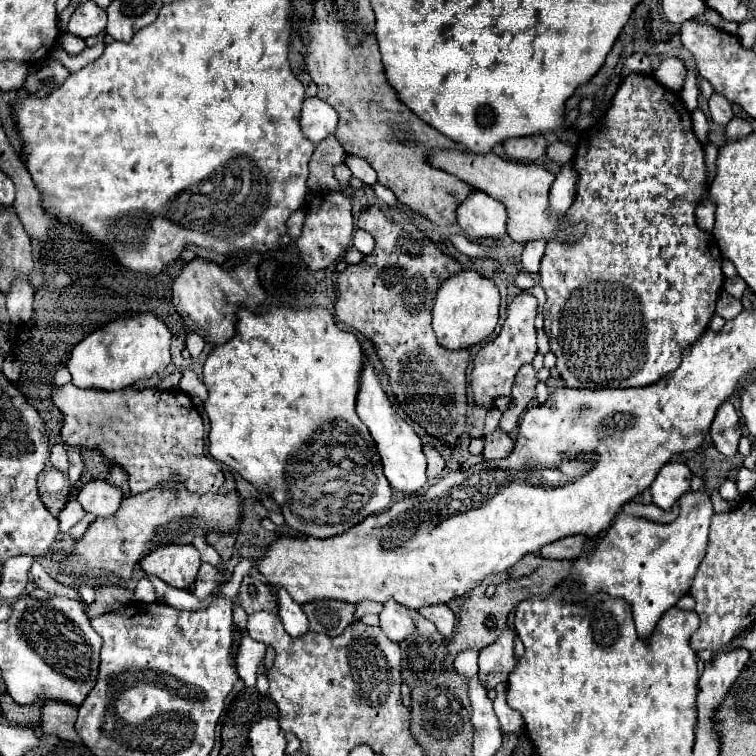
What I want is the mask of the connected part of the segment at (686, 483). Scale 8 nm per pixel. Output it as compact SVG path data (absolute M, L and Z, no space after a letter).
M685 463L663 465L651 485L653 503L659 505L661 509L669 511L673 507L673 503L679 501L689 491L691 477L693 475Z

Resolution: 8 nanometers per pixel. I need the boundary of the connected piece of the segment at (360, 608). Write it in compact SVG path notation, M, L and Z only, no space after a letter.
M363 601L363 603L359 603L359 605L357 605L355 617L357 617L357 619L361 619L361 617L363 617L363 615L367 615L367 613L381 613L381 609L383 609L383 603Z

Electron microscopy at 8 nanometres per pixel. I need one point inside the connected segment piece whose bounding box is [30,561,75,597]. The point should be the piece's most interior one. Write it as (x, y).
(42, 579)

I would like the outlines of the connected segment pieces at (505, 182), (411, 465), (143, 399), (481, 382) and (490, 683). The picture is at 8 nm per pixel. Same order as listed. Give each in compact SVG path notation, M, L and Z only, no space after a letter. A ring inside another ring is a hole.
M437 151L431 159L433 167L439 167L451 175L457 175L461 181L469 183L477 191L485 191L493 199L501 201L509 213L507 231L509 237L525 245L535 239L543 239L545 243L553 241L557 233L563 229L563 215L551 215L549 213L549 189L555 181L555 175L549 173L545 167L535 163L513 163L497 157L495 153L487 155L473 155L473 153L461 153L461 151Z
M365 359L363 373L361 373L361 387L359 387L359 397L357 397L357 415L369 427L371 437L377 443L377 451L381 455L383 471L385 471L385 477L391 485L391 489L401 491L405 495L419 493L427 483L427 475L425 475L427 461L425 461L425 455L423 455L421 439L415 435L411 425L405 423L395 413L395 409L391 407L385 391L381 389L381 383L377 379L377 373L375 373L373 365L367 359Z
M65 385L55 389L53 403L63 411L63 443L71 447L99 449L129 473L131 493L153 487L185 487L191 493L217 493L225 475L217 461L205 455L205 427L189 395L181 391L159 391L157 387L127 387L123 391L95 391ZM159 421L163 421L163 445L159 445Z
M521 291L509 304L501 333L485 347L481 347L473 361L475 369L471 373L471 387L475 393L475 405L483 409L493 409L493 401L497 397L511 393L511 385L519 367L533 361L537 353L537 330L534 324L536 315L537 299L527 291Z
M507 627L501 637L481 649L479 653L479 677L483 677L483 683L487 689L495 689L497 683L505 683L507 675L517 665L517 657L513 655L513 639L517 637L513 627Z

